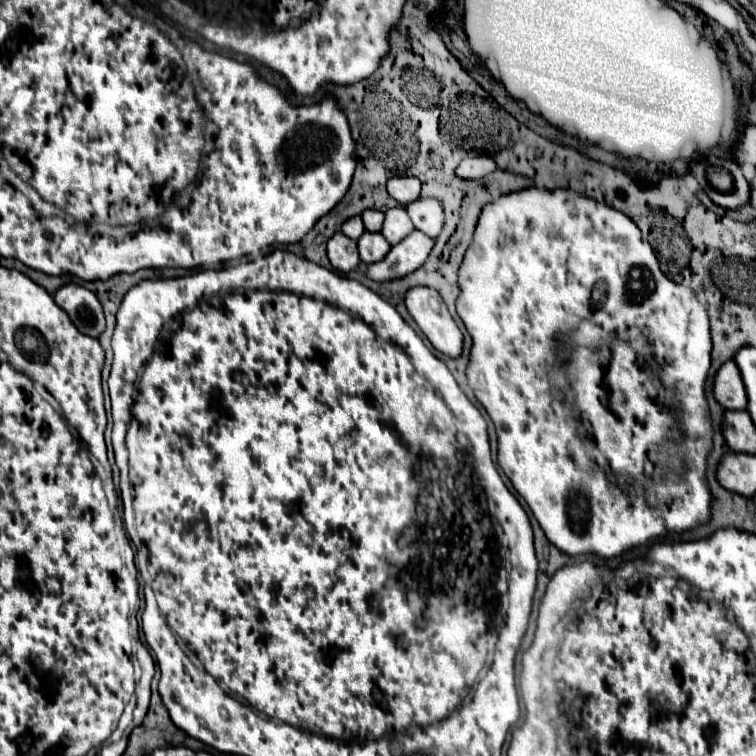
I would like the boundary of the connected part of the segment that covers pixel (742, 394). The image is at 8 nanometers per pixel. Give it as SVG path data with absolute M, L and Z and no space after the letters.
M733 360L725 362L717 376L715 376L715 398L727 408L727 410L745 410L747 404L747 392L745 384L741 380L741 374L737 372L737 364Z

